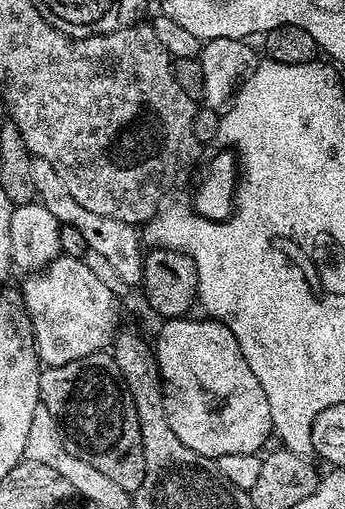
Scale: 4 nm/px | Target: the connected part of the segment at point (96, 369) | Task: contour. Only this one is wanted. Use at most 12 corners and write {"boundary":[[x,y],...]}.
{"boundary":[[110,353],[46,367],[39,396],[74,454],[145,480],[137,408]]}

